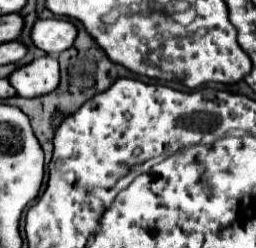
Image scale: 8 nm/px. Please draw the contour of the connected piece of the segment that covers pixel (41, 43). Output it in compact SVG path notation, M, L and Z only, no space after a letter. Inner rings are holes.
M38 19L32 27L32 43L46 55L60 55L70 49L76 37L76 27L66 19Z

